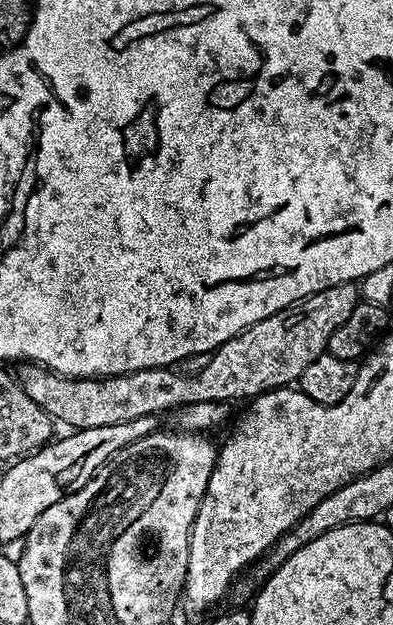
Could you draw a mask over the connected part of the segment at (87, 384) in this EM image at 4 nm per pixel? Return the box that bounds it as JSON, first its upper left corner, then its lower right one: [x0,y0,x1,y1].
[16,281,360,430]

